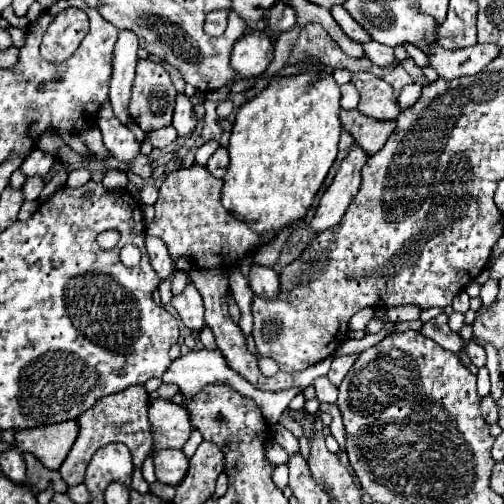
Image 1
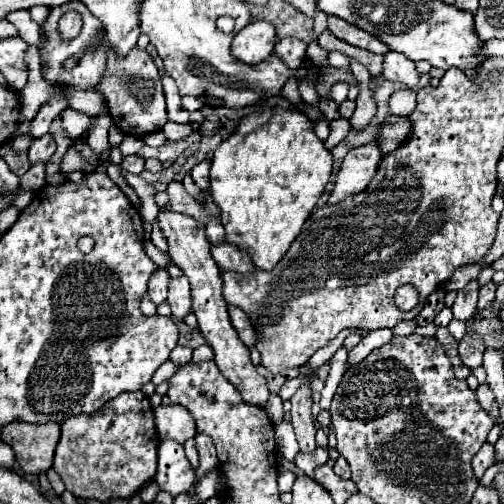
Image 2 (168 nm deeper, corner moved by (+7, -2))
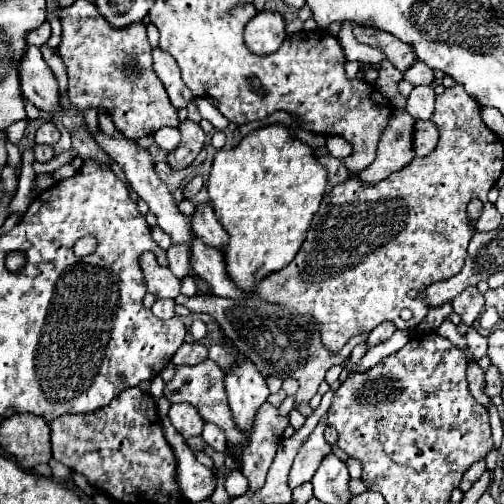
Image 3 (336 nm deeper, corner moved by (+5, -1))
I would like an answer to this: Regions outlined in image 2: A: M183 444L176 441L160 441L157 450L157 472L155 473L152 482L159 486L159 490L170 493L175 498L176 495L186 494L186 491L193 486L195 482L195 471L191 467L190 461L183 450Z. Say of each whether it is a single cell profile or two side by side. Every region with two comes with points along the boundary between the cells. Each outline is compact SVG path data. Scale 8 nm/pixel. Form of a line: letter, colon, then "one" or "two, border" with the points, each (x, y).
A: one

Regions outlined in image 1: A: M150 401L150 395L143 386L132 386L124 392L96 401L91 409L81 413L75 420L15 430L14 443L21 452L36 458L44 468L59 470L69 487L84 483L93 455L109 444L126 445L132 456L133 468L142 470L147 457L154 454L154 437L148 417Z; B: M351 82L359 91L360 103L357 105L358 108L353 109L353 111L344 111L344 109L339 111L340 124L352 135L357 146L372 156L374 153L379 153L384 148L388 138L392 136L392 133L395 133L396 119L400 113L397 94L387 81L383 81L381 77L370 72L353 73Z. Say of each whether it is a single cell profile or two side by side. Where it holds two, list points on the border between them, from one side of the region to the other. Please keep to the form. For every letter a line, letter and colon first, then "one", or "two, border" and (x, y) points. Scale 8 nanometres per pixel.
A: two, border (76, 419), (78, 425), (77, 436), (59, 466), (59, 470)
B: two, border (357, 109), (360, 113), (377, 119), (395, 119)

